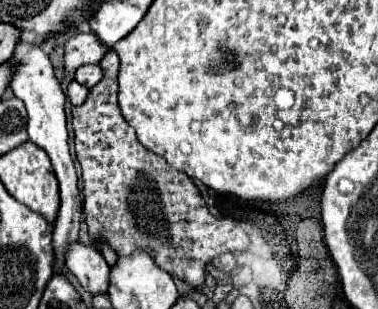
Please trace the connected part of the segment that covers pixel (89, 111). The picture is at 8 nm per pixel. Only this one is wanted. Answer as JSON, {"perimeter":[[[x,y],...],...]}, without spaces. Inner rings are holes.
{"perimeter":[[[108,51],[104,59],[100,61],[100,67],[104,71],[104,79],[90,89],[88,99],[84,105],[72,109],[72,127],[74,127],[74,143],[76,143],[76,157],[82,167],[82,195],[84,195],[84,219],[88,223],[90,239],[96,245],[96,239],[102,235],[106,237],[108,245],[118,255],[130,255],[136,249],[150,249],[154,253],[154,261],[174,273],[178,279],[186,281],[190,287],[200,287],[204,283],[204,271],[210,259],[216,255],[222,255],[226,251],[246,251],[248,249],[248,235],[246,231],[230,219],[216,219],[206,209],[206,203],[202,195],[198,193],[192,179],[176,169],[170,169],[166,161],[148,151],[138,139],[134,129],[126,123],[126,119],[120,115],[118,107],[118,69],[120,59],[116,51]]]}

